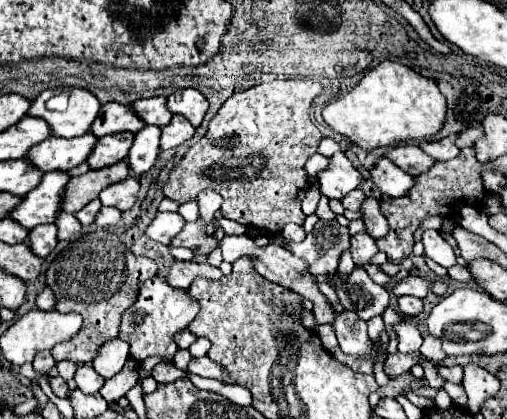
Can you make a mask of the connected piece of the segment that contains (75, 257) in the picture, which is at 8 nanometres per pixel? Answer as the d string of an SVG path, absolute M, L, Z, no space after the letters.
M96 229L72 241L50 265L46 273L46 283L56 295L56 311L62 313L80 313L84 323L80 333L62 345L52 349L56 361L74 361L74 363L92 363L106 341L118 337L118 325L122 313L132 307L138 299L140 285L146 279L152 279L158 273L154 259L136 257L126 251L120 239L106 231Z

